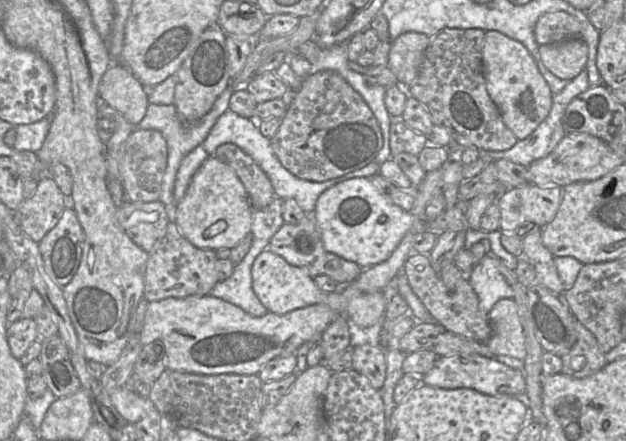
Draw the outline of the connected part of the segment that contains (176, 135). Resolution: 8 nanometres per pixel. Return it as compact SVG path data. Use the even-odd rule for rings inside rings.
M229 85L221 95L216 99L211 110L202 117L198 122L192 125L184 125L181 121L176 107L174 104L170 105L159 105L159 104L149 104L144 118L140 121L135 128L138 129L153 129L162 133L167 143L168 160L166 170L163 176L161 192L158 198L166 209L169 222L175 222L176 216L176 205L178 202L174 199L174 184L176 179L176 174L182 159L195 147L201 145L204 140L209 135L209 132L218 121L220 116L229 110L229 101L234 93L234 89Z

